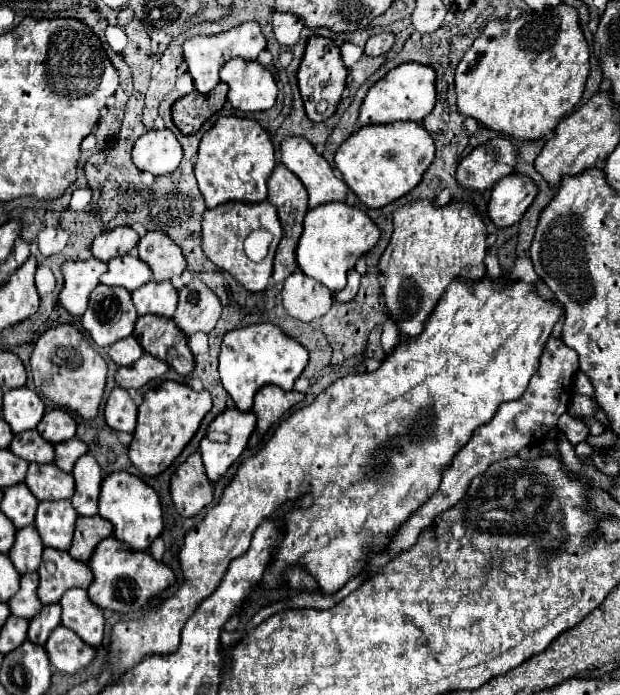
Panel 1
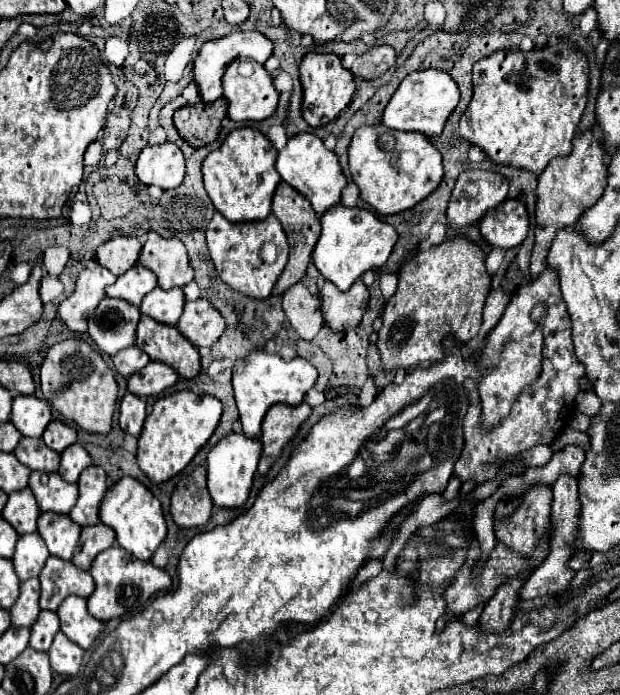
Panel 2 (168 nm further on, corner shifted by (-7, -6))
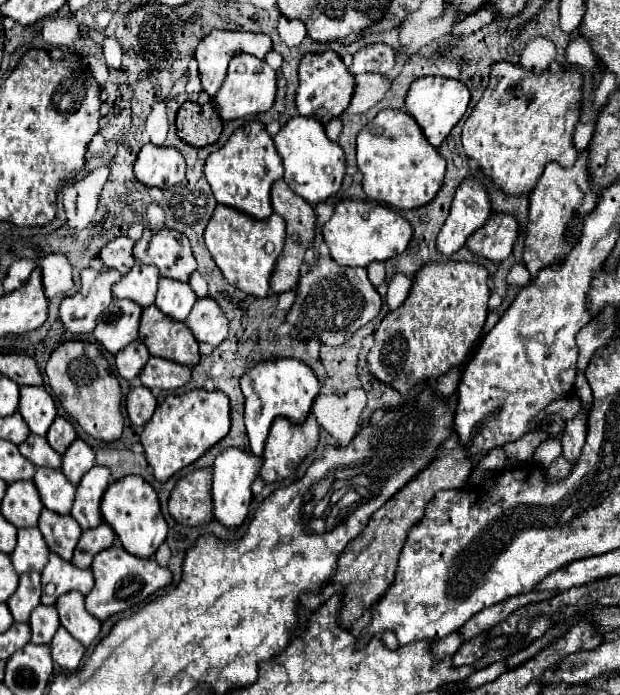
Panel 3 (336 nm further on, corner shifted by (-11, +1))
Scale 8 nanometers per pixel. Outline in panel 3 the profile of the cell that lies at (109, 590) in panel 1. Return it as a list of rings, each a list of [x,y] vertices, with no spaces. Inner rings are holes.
[[[116,544],[94,556],[92,572],[94,572],[96,584],[90,590],[90,594],[86,594],[86,610],[100,620],[106,620],[112,614],[124,612],[140,602],[144,602],[150,594],[154,594],[156,590],[160,590],[172,582],[172,572],[168,568],[160,566],[154,558],[142,560],[138,556],[132,556],[130,552],[126,552],[124,548],[120,548]]]

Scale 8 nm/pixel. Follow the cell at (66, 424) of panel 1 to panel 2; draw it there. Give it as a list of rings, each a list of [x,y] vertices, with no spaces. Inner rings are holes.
[[[52,421],[46,427],[42,439],[44,439],[44,443],[52,451],[62,453],[66,447],[70,447],[72,443],[76,443],[76,429],[70,427],[70,425],[66,425],[66,423],[62,423],[62,421]]]

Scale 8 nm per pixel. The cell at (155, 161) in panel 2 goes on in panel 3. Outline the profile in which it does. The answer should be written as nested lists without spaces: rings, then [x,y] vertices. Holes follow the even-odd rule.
[[[146,144],[134,164],[134,174],[144,186],[172,188],[184,180],[186,160],[180,150],[172,146]]]

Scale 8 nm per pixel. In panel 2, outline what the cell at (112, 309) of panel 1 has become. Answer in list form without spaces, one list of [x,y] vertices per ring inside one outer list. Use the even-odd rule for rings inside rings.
[[[104,297],[98,309],[88,319],[88,335],[100,351],[116,355],[118,351],[132,347],[136,341],[136,325],[140,309],[122,301]]]

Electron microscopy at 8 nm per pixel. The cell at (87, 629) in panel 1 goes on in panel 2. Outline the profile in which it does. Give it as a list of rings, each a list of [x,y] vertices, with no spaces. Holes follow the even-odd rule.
[[[78,595],[66,597],[56,615],[60,619],[60,631],[82,649],[88,649],[104,629],[104,623],[92,619],[86,611],[86,599]]]

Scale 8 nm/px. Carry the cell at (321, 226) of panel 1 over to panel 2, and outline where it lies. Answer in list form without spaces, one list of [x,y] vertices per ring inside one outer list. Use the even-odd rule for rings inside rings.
[[[336,205],[322,215],[322,235],[316,243],[312,259],[318,271],[328,281],[332,281],[340,291],[348,291],[350,285],[362,273],[370,269],[378,269],[388,261],[396,241],[398,241],[396,229],[380,221],[372,211],[360,207],[350,209],[344,205]]]

